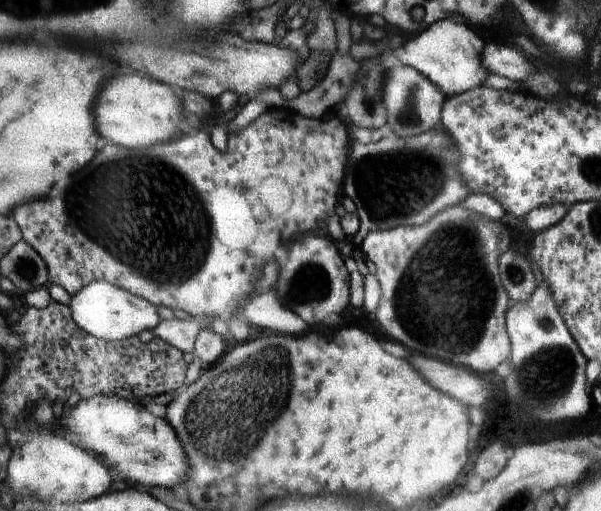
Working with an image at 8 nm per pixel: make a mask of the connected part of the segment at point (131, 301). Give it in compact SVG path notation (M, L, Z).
M104 280L90 282L82 292L71 298L69 307L72 309L74 322L84 332L104 340L129 339L144 330L154 330L161 321L153 304Z

